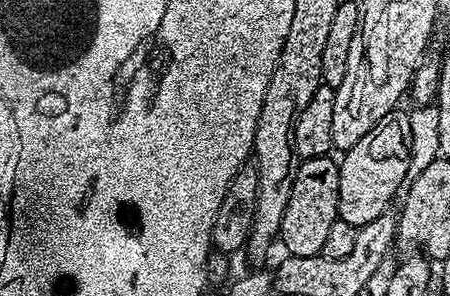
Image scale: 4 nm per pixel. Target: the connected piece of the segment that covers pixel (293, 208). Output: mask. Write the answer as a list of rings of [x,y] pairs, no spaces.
[[[331,154],[313,159],[305,159],[299,164],[294,177],[290,199],[282,215],[279,242],[284,242],[285,252],[298,257],[320,254],[326,242],[326,233],[338,217],[338,185],[340,184],[340,164]]]

